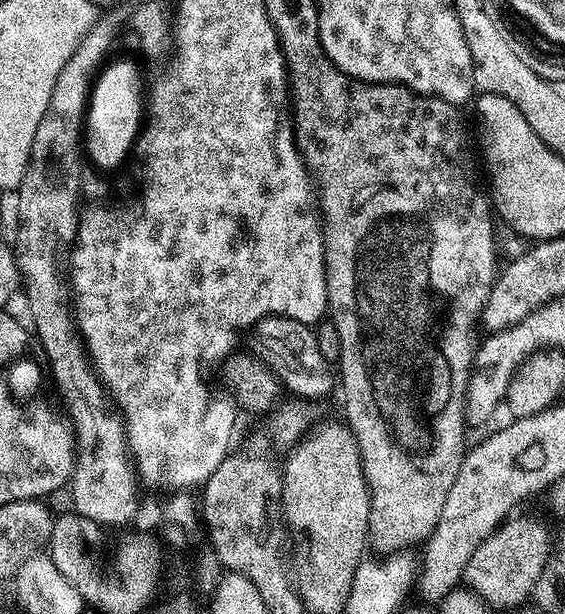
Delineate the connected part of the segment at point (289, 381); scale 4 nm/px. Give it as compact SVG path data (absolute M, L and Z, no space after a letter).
M266 316L253 324L248 335L249 351L256 358L260 358L260 362L264 362L264 366L268 366L272 374L276 374L279 385L285 391L287 388L295 397L312 402L316 396L328 395L333 384L335 387L336 376L332 371L331 361L326 360L324 354L320 354L318 337L311 325L301 324L299 320L287 316Z

